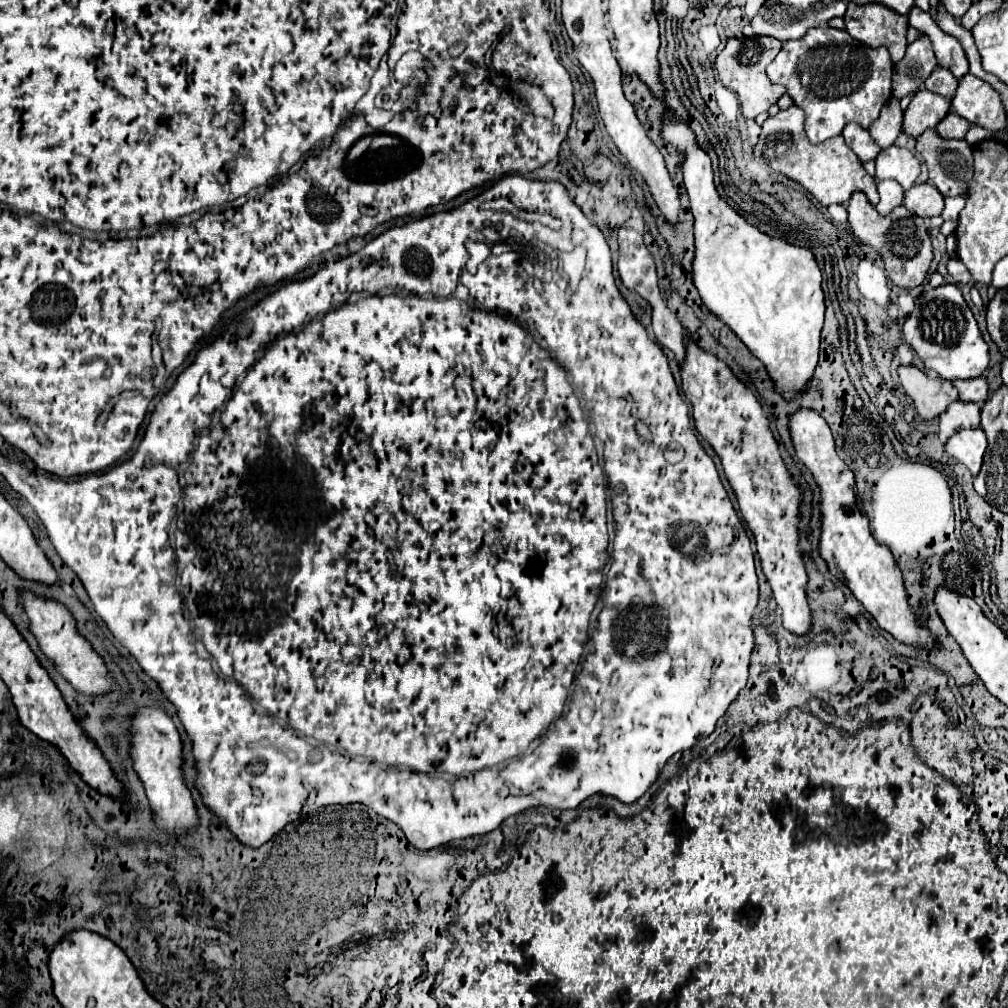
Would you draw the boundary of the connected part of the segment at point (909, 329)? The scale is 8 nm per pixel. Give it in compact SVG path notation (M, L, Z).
M940 285L936 289L926 289L918 297L914 313L908 315L902 327L902 335L904 341L924 361L926 369L936 371L944 379L974 379L982 377L988 369L988 345L982 339L978 323L956 285Z

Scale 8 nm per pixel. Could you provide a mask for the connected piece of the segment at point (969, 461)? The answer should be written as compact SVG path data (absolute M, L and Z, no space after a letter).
M960 429L946 443L946 453L964 463L972 475L978 475L986 451L986 435L982 429Z

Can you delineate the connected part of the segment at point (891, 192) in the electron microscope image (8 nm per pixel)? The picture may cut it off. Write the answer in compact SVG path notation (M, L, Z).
M878 181L878 193L880 193L880 203L876 205L878 211L888 215L894 207L902 205L904 201L904 189L896 181Z

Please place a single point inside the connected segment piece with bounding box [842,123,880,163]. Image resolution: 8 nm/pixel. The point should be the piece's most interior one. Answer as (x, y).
(857, 138)

